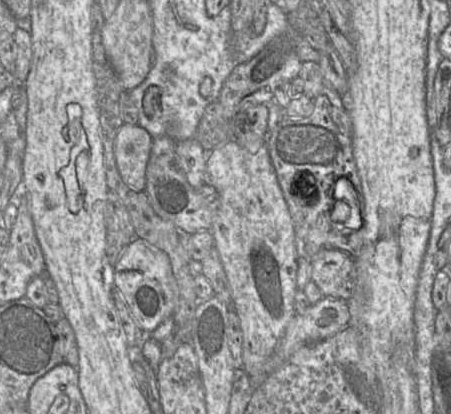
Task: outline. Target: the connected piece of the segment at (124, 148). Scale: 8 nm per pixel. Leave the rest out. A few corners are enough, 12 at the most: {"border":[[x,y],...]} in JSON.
{"border":[[124,123],[115,139],[118,170],[145,191],[153,138]]}

